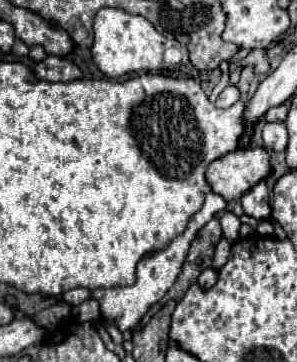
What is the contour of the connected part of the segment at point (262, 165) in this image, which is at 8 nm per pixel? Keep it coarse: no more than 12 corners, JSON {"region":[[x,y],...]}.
{"region":[[246,146],[216,158],[206,180],[238,200],[268,172],[268,152]]}

